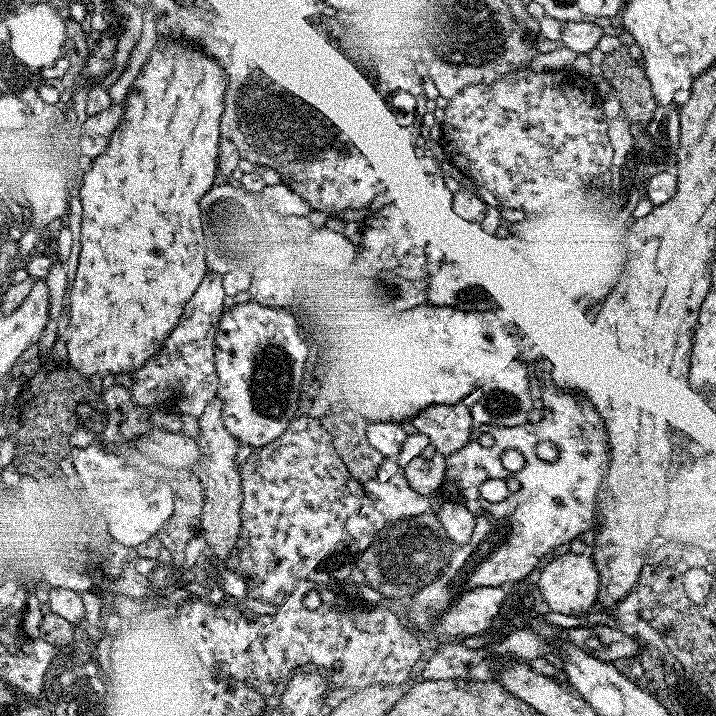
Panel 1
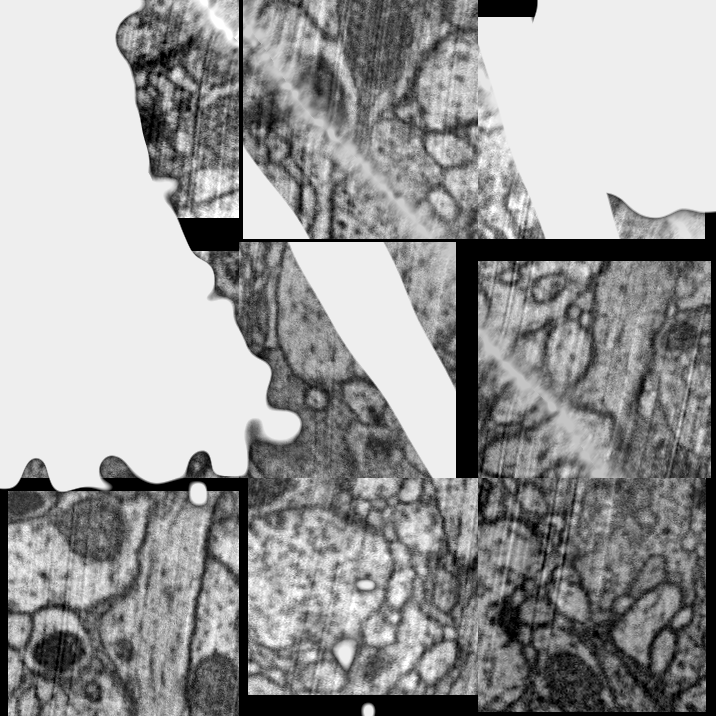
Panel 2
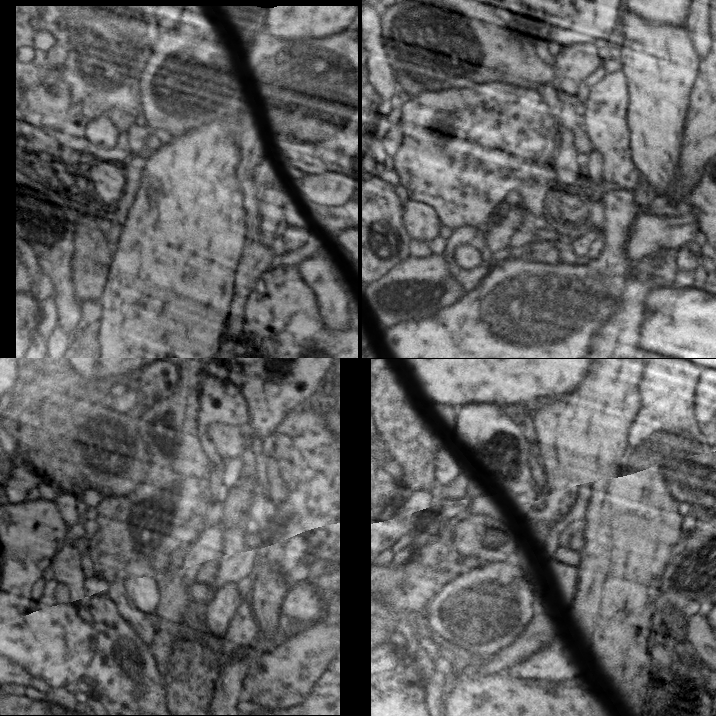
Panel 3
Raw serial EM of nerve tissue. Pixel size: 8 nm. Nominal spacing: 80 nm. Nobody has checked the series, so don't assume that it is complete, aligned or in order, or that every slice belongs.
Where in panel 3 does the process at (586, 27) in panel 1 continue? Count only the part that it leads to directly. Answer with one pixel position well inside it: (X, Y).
(574, 61)

